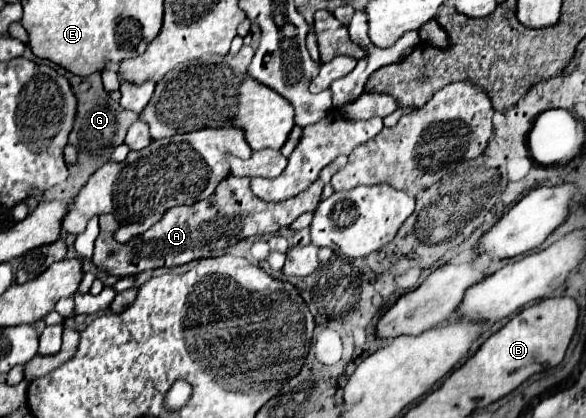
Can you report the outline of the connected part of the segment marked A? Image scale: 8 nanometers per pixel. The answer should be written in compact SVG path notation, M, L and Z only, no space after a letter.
M338 156L335 159L335 163L329 163L329 165L319 173L319 179L317 179L311 187L307 187L307 191L303 191L303 195L295 195L295 199L287 199L287 203L263 203L263 201L251 191L251 179L229 175L229 179L223 179L223 181L219 183L217 191L215 191L209 199L203 199L203 201L199 201L199 203L195 203L195 205L189 205L189 207L183 205L183 207L175 207L175 209L167 211L167 213L161 217L161 221L157 221L149 231L145 231L141 237L137 237L137 239L133 239L133 241L129 241L129 243L125 243L125 245L121 245L121 243L117 243L117 241L113 241L113 239L107 239L107 241L99 239L99 243L107 243L107 247L105 247L107 251L103 251L103 249L99 251L99 247L97 247L95 259L101 257L101 259L111 259L111 261L103 261L103 263L99 261L99 263L95 263L95 265L107 267L105 271L111 273L111 275L129 277L129 275L137 275L137 273L141 273L141 271L145 271L145 269L187 265L187 263L191 263L193 259L199 259L199 257L201 257L203 253L207 253L207 251L231 247L231 245L235 245L235 243L239 243L239 241L243 241L243 239L247 239L247 237L257 235L257 233L259 233L259 235L277 233L277 231L281 231L283 227L289 227L301 213L315 211L323 187L331 181L333 173L345 167L347 163L347 156Z

